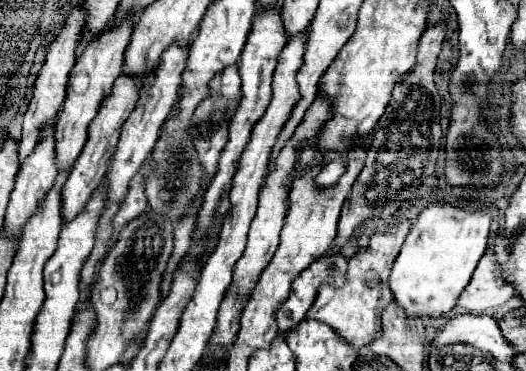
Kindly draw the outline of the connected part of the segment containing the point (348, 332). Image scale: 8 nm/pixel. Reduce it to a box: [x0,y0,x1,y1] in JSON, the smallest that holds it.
[307,221,409,349]

